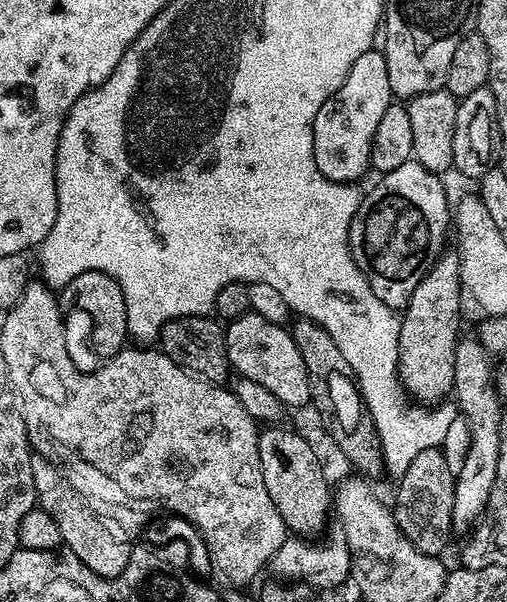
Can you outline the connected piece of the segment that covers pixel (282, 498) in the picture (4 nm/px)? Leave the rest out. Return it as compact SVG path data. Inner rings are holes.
M266 425L258 432L258 452L268 497L272 497L272 505L280 512L287 532L298 537L321 536L326 518L332 515L332 487L326 484L313 445L300 432L289 431L286 425Z

